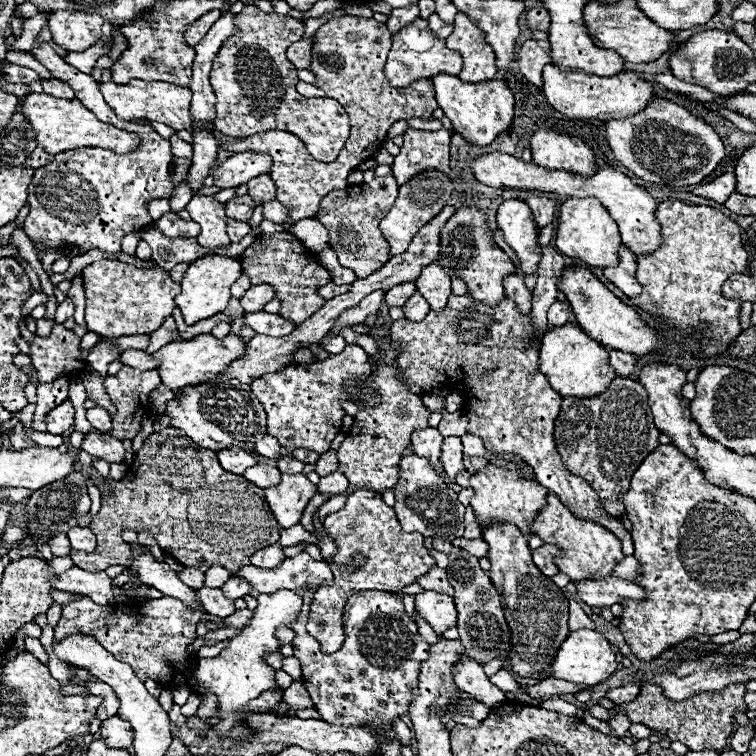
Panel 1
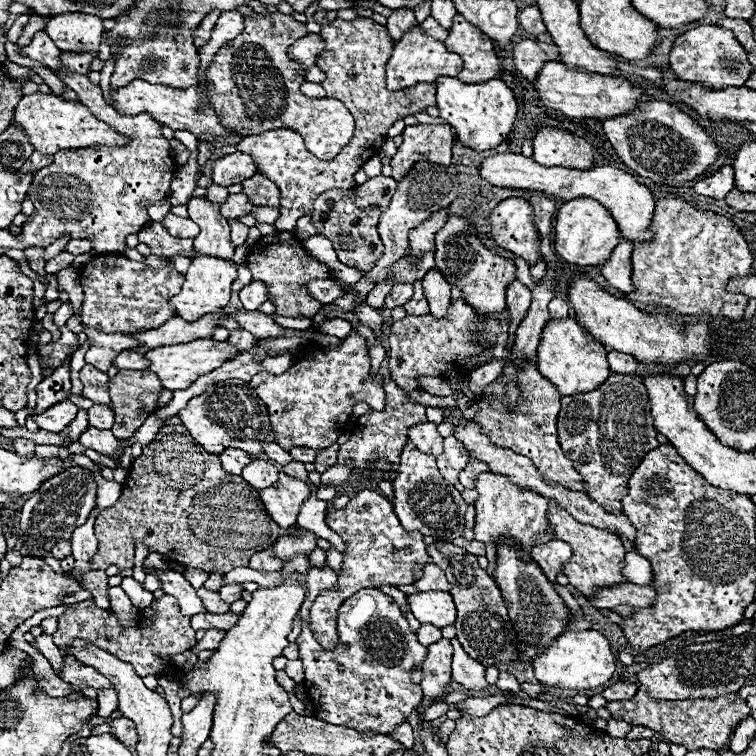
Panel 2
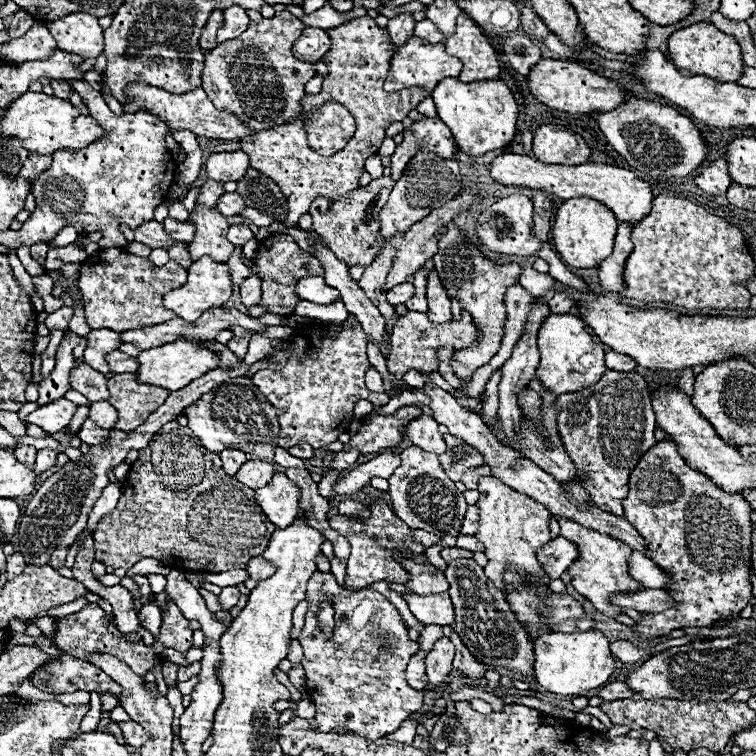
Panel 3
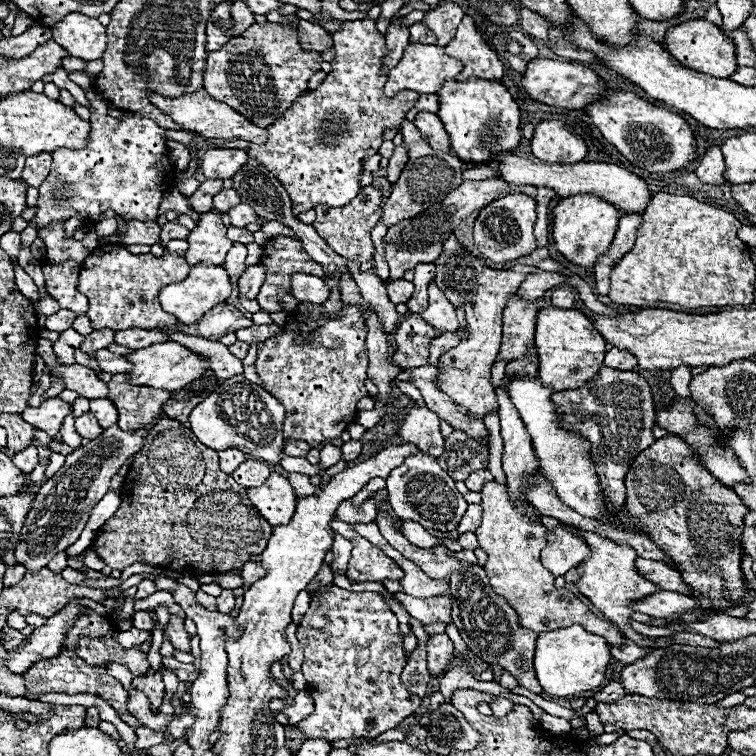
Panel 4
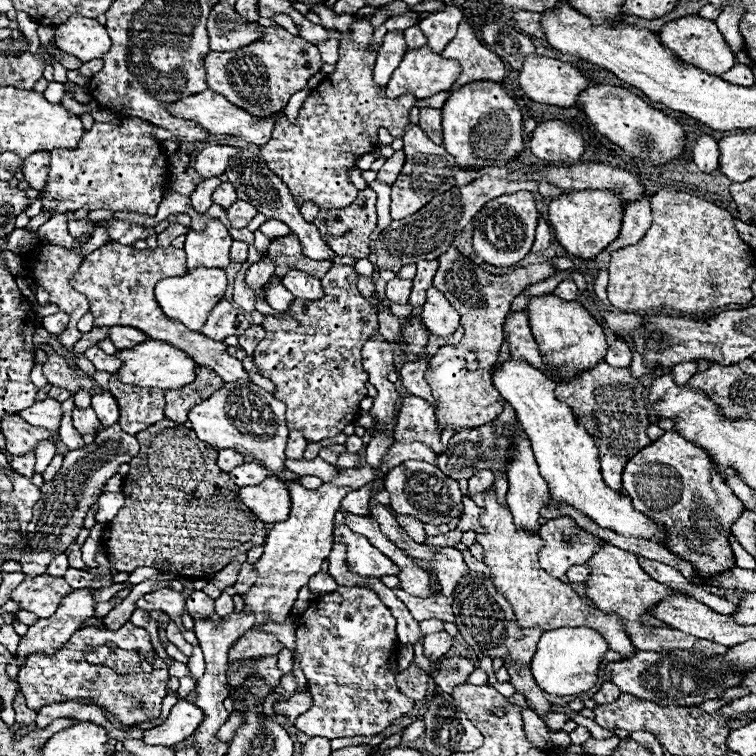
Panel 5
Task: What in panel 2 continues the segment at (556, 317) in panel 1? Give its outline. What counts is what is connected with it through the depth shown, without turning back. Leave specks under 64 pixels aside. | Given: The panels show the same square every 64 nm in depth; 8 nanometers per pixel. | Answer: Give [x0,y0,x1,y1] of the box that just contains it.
[550,296,570,320]

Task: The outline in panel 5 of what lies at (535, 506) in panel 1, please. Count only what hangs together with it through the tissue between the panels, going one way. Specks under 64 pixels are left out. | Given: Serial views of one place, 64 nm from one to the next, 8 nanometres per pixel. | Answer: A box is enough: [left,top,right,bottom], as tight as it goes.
[476,490,636,654]

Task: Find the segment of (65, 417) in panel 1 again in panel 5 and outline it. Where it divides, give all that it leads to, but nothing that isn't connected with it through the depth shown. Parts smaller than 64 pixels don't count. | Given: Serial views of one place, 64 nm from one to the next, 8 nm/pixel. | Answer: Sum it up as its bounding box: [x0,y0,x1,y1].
[18,398,62,432]

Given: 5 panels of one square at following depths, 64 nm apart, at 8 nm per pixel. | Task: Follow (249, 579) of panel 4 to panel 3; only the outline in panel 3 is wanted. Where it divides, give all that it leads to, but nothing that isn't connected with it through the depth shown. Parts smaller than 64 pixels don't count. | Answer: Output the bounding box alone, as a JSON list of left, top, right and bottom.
[246,556,274,582]

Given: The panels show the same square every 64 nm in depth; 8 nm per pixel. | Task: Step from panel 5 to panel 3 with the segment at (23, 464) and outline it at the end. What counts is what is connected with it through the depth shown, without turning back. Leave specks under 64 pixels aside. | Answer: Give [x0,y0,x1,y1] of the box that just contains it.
[14,444,36,466]

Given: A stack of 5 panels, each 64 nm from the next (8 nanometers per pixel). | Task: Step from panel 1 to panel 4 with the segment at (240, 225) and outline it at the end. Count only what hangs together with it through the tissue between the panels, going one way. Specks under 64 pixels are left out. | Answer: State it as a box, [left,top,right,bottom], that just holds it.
[228,226,254,244]

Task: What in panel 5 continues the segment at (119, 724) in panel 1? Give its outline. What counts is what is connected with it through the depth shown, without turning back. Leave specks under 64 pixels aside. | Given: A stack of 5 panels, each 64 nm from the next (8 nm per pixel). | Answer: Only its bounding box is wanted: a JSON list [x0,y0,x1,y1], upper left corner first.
[142,700,204,746]

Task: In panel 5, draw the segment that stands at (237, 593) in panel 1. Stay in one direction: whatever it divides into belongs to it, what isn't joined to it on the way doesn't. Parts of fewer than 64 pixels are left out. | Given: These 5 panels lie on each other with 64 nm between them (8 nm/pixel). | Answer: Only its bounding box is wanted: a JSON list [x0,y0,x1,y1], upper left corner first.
[214,592,234,616]

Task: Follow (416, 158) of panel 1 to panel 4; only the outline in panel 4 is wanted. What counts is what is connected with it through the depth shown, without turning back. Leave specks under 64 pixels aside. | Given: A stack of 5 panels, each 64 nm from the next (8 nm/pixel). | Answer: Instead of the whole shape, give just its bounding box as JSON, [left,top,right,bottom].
[386,112,450,184]

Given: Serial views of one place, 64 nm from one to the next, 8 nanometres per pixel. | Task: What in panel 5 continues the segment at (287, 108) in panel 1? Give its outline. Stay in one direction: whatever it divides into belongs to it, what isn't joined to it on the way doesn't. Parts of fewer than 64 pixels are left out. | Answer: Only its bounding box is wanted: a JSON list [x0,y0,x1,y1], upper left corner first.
[204,28,320,116]

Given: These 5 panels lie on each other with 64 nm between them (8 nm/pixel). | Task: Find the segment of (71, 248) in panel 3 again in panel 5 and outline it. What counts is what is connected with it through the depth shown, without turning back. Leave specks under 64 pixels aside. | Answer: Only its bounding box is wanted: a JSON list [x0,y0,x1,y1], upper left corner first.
[38,214,110,256]

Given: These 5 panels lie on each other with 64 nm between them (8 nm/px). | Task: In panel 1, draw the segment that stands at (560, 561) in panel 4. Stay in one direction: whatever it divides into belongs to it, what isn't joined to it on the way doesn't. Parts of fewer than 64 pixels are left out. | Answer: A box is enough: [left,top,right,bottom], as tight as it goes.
[532,544,560,578]

